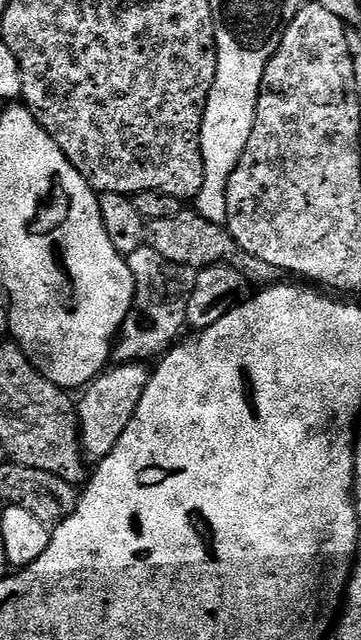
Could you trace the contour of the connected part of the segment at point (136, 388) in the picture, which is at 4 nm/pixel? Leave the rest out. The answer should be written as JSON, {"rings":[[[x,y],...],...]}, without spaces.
{"rings":[[[120,362],[100,373],[91,384],[83,389],[78,400],[78,419],[80,422],[80,447],[89,461],[99,462],[114,450],[118,438],[122,438],[122,430],[130,426],[130,418],[134,418],[134,410],[138,410],[138,402],[142,402],[142,394],[146,394],[150,368],[144,362]]]}

